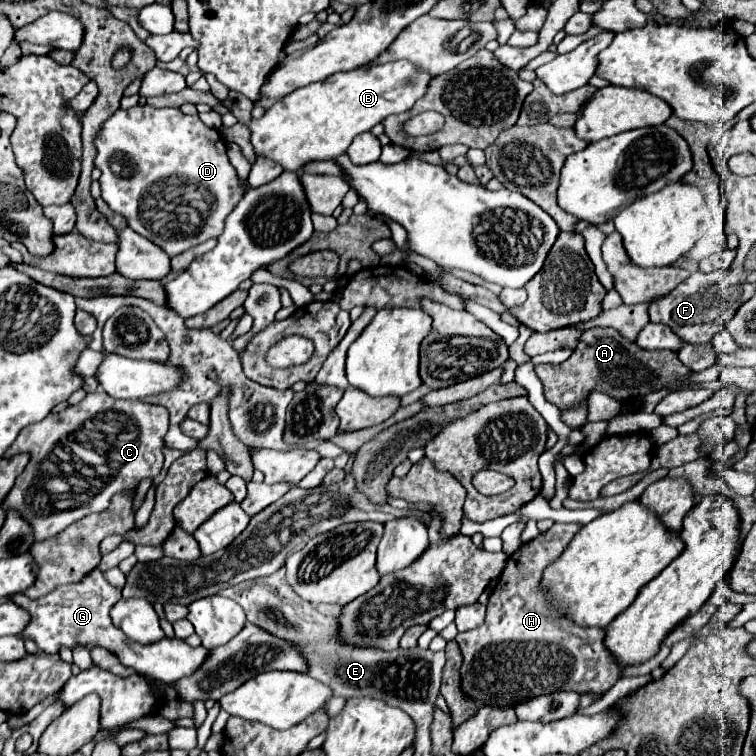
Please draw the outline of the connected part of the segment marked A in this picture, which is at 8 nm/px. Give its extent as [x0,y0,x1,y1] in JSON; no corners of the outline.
[534,327,690,409]

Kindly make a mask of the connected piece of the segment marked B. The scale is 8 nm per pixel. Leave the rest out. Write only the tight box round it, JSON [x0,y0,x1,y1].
[250,61,432,171]

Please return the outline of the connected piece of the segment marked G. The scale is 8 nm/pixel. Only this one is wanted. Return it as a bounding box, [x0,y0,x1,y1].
[8,569,208,685]

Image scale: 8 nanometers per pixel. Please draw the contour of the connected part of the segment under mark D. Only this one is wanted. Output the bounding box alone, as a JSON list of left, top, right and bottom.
[96,105,248,257]

